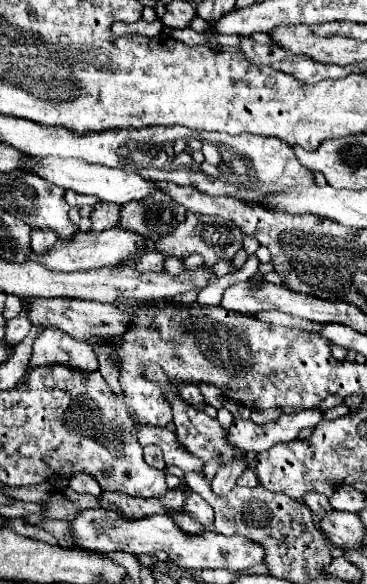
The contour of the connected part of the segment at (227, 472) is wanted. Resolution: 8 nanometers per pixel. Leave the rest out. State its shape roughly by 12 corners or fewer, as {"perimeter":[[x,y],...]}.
{"perimeter":[[244,458],[222,466],[212,478],[212,490],[226,494],[248,468]]}

